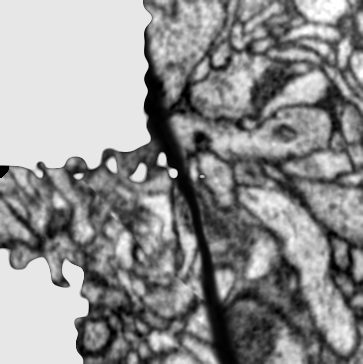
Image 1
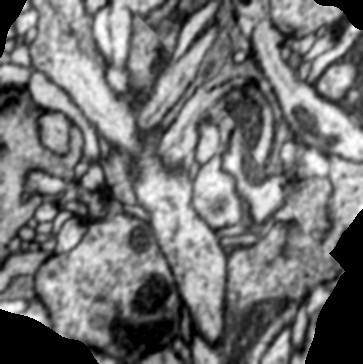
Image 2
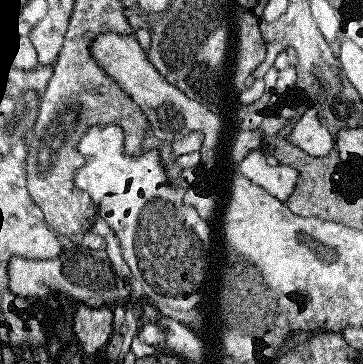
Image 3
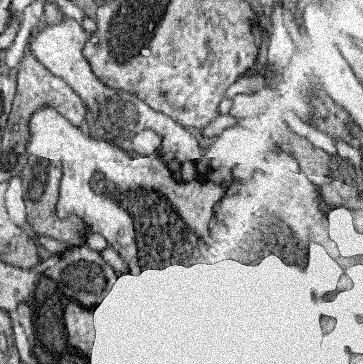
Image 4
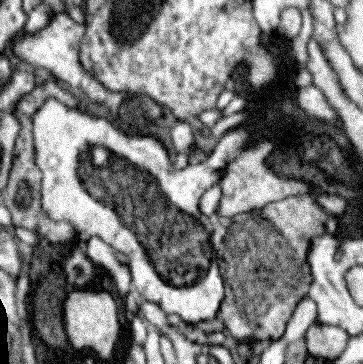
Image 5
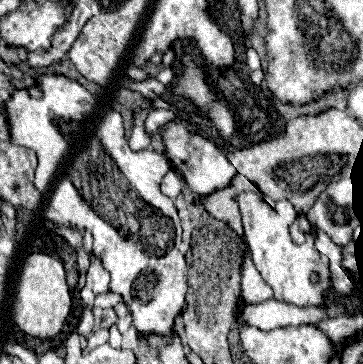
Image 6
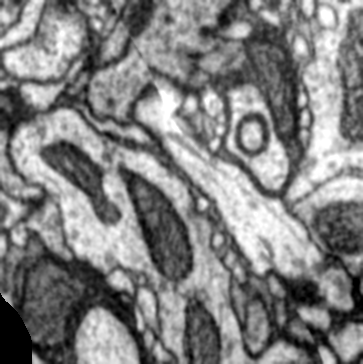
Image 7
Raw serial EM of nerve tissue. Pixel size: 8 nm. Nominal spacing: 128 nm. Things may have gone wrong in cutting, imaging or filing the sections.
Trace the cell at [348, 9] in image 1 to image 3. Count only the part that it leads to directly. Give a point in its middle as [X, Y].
[327, 25]

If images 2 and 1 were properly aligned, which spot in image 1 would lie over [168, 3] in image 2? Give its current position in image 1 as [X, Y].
[228, 303]

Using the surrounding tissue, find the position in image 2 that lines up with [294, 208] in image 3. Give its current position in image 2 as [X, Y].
[85, 115]

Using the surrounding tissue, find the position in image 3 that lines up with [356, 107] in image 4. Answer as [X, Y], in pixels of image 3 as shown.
[356, 133]

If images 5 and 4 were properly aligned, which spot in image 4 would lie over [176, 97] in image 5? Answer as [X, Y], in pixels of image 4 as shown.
[167, 107]

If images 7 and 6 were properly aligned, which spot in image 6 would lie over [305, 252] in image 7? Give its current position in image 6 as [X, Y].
[270, 222]

